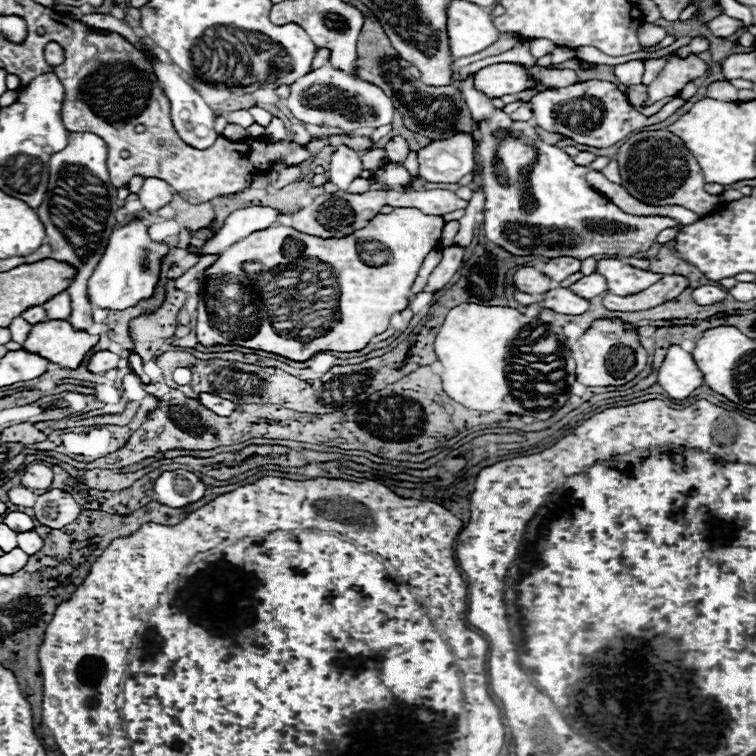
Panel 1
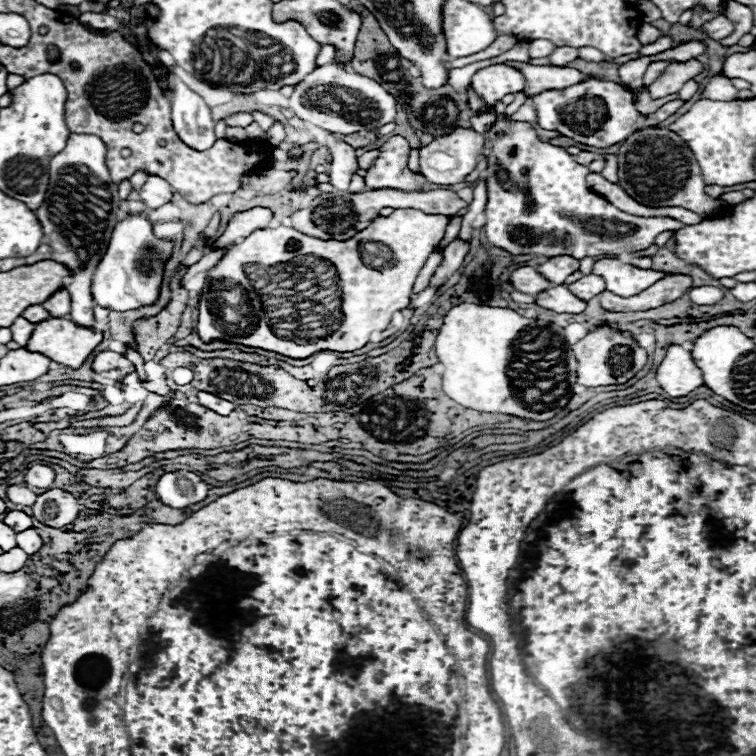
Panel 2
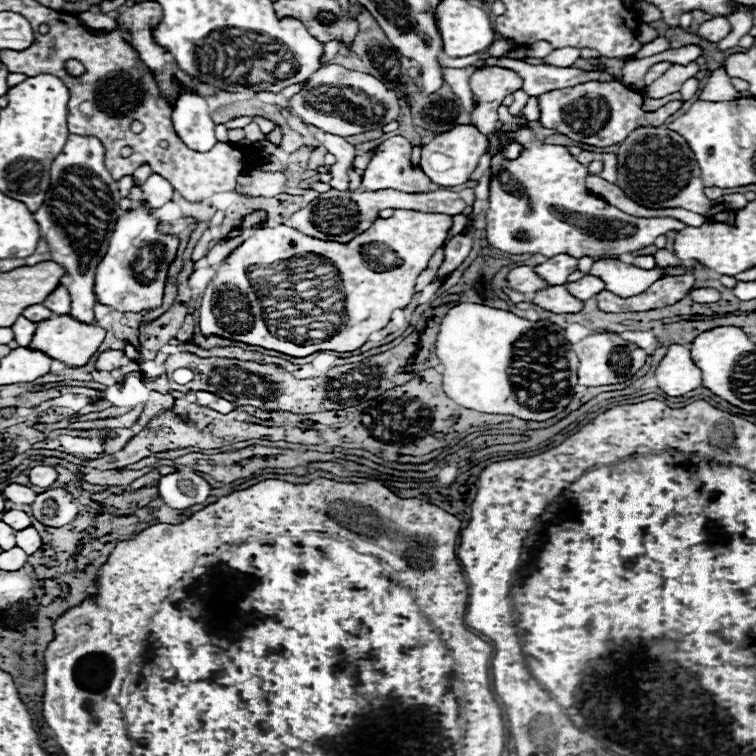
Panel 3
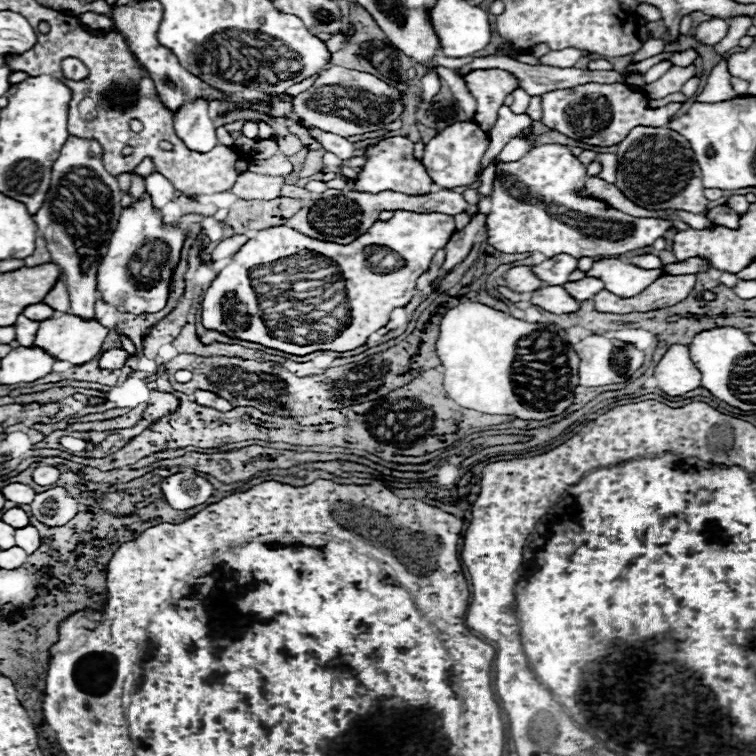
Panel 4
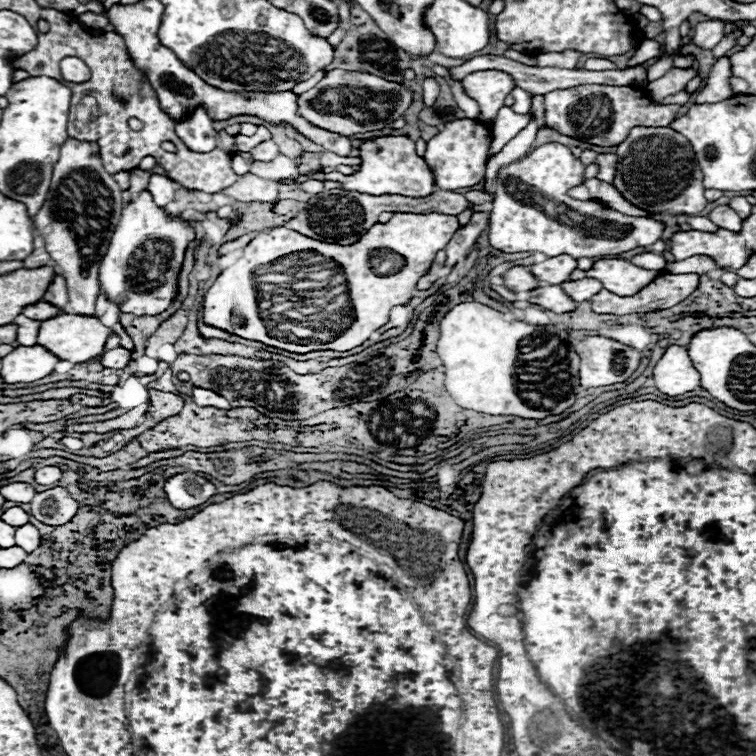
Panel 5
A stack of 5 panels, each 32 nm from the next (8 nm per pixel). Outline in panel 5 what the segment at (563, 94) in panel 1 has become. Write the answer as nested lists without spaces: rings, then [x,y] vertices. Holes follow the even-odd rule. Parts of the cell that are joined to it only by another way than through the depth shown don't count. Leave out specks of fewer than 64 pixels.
[[[584,84],[580,88],[566,88],[564,92],[548,92],[548,96],[544,96],[544,110],[544,124],[564,136],[594,146],[618,146],[636,126],[668,126],[676,118],[680,106],[654,106],[644,90],[636,90],[632,86],[622,88],[604,84]]]

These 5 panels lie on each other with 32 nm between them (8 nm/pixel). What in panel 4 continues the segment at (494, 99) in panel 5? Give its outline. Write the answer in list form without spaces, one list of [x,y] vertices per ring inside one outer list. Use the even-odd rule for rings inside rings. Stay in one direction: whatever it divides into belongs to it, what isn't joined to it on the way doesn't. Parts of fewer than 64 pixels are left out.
[[[500,68],[474,70],[466,76],[466,84],[478,102],[472,120],[484,132],[490,132],[498,120],[498,108],[504,104],[506,94],[512,94],[516,88],[520,88],[520,80],[512,72]]]

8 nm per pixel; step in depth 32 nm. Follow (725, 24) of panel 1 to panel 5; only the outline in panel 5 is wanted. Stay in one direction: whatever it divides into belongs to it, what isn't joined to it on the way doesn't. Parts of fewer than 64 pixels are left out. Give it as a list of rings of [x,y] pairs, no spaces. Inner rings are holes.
[[[708,20],[700,22],[694,30],[694,44],[702,48],[714,48],[722,38],[724,38],[724,26],[726,22],[722,20]]]

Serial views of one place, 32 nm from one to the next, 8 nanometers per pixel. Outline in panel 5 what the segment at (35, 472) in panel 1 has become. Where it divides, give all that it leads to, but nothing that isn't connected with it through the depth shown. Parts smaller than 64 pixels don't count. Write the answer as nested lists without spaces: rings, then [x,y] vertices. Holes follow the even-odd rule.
[[[44,466],[44,468],[36,470],[34,480],[36,480],[38,484],[54,484],[54,482],[60,480],[60,476],[62,476],[62,472],[60,472],[58,466]]]

